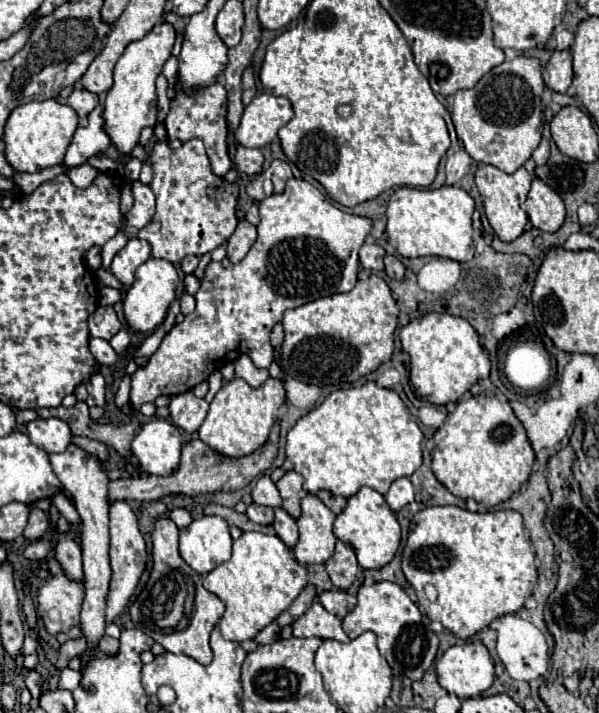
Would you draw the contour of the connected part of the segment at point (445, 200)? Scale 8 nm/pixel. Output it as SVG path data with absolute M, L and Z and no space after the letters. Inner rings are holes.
M441 186L437 190L427 188L397 188L387 204L387 236L389 244L403 258L441 256L457 262L473 258L475 248L471 242L471 214L475 210L473 198L455 186Z

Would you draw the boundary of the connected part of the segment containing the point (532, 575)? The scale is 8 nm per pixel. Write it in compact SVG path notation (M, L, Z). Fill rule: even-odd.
M431 506L419 510L411 520L411 530L401 556L401 570L417 594L419 608L423 608L431 620L439 620L461 641L487 628L489 622L493 622L495 618L515 614L531 596L533 586L537 584L535 554L525 534L523 518L515 510L499 510L485 514L469 512L459 506ZM425 584L435 584L435 588L439 590L435 602L429 602L425 598Z

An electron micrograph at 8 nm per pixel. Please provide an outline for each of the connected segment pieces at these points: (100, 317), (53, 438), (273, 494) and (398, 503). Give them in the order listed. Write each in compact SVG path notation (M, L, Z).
M99 306L91 316L89 316L89 334L111 340L121 330L121 322L113 310L113 306Z
M37 418L27 424L27 434L35 446L39 446L49 454L65 450L73 438L67 422L59 418L47 418L47 420Z
M261 476L257 480L257 484L253 486L251 490L251 496L253 496L253 502L255 504L263 504L263 506L281 506L281 496L279 496L279 490L277 486L271 482L269 476Z
M397 478L397 480L391 484L389 492L385 494L385 502L389 504L389 508L391 508L393 512L399 512L401 508L409 506L414 500L415 491L409 478Z

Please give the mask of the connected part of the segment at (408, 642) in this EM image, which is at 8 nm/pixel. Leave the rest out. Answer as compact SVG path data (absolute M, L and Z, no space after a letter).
M375 582L363 584L357 592L357 606L343 618L343 630L349 638L371 630L379 638L379 652L385 656L395 674L419 680L423 672L433 664L437 654L437 634L423 626L423 616L415 602L403 592L399 584Z

